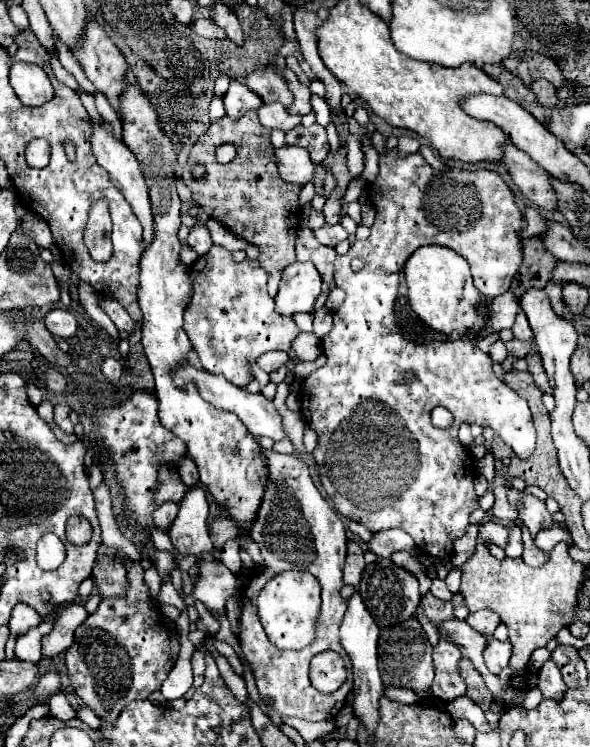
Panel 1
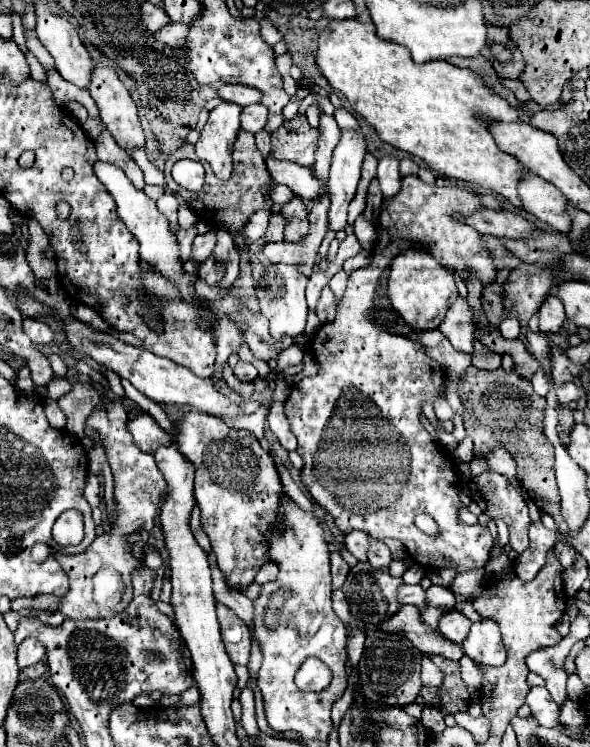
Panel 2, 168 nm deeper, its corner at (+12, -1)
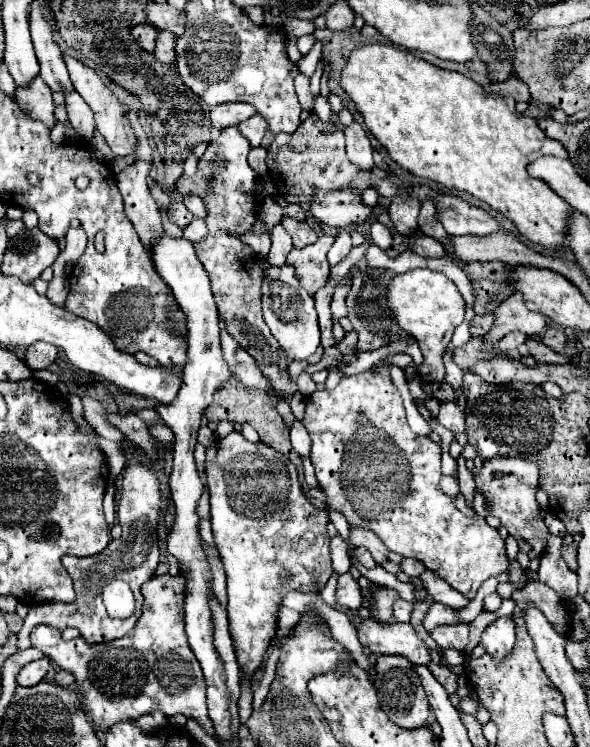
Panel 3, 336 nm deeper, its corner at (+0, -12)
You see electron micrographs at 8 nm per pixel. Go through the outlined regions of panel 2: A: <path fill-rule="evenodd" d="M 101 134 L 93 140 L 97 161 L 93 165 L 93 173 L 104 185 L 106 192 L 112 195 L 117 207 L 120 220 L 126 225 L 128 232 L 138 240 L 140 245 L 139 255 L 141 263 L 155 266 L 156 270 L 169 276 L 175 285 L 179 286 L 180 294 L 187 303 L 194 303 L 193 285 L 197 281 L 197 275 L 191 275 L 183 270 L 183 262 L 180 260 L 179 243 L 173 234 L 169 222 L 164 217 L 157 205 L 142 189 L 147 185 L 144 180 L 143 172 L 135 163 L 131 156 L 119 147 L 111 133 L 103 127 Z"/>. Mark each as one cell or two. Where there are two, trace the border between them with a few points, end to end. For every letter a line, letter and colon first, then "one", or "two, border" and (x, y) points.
A: two, border (97, 160), (111, 162), (118, 166), (131, 182), (141, 190)

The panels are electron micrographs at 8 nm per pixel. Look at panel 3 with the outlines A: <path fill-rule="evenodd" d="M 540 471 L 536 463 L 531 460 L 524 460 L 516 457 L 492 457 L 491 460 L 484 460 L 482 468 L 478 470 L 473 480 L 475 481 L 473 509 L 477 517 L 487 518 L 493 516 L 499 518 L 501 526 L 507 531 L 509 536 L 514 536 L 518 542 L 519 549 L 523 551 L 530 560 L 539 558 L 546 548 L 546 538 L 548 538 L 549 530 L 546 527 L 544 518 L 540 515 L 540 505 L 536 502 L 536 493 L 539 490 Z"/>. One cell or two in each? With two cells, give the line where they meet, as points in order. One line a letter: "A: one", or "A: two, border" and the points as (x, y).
A: one

